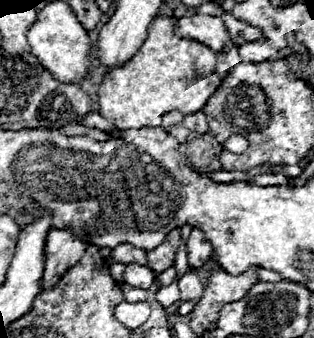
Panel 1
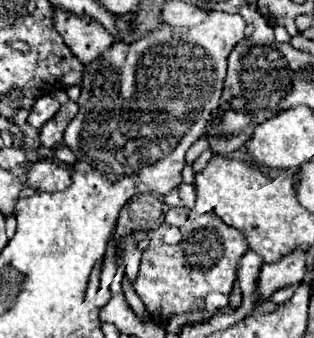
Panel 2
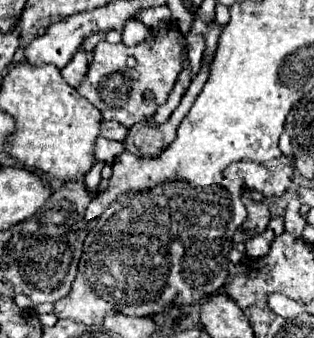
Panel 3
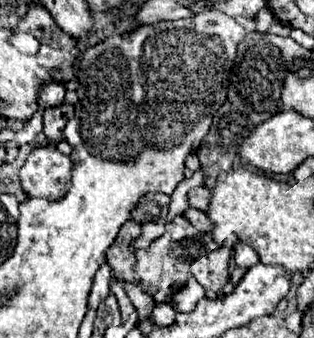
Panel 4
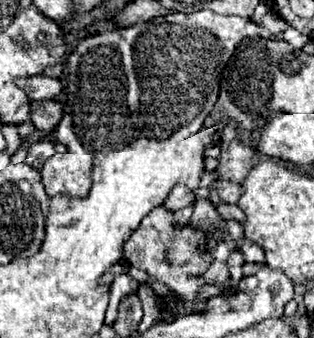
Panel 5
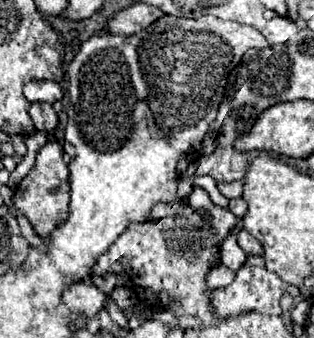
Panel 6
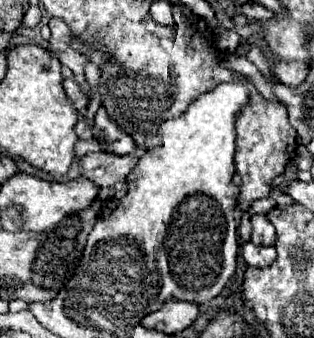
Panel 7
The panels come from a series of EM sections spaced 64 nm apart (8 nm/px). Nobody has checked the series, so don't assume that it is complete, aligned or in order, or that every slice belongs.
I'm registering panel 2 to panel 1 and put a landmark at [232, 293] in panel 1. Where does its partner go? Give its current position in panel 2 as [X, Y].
[0, 199]

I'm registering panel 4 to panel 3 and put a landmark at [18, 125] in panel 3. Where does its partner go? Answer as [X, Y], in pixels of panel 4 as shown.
[297, 203]

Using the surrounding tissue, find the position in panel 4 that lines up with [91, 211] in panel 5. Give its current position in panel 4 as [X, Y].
[68, 221]

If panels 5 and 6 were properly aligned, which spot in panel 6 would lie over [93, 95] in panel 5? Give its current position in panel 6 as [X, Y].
[99, 101]

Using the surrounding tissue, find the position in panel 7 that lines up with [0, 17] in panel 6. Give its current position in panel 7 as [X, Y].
[297, 328]

